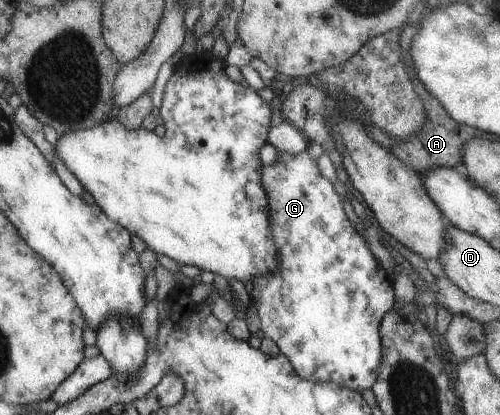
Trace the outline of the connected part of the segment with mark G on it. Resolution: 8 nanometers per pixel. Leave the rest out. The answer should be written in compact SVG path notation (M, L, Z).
M306 151L297 154L289 154L286 152L278 152L274 163L268 166L262 166L261 181L264 191L267 195L267 206L270 213L270 231L274 238L274 243L278 246L278 259L280 259L279 268L275 269L266 276L260 276L251 281L248 285L248 292L253 302L256 304L256 315L260 319L260 330L263 337L268 337L274 341L279 348L279 353L284 354L290 365L301 378L315 382L334 382L335 384L347 387L353 392L361 392L368 389L375 383L378 377L379 361L382 357L382 341L379 336L379 325L386 315L394 307L394 295L392 295L391 278L379 265L379 261L373 256L365 241L360 237L354 227L348 223L344 211L342 211L341 198L334 193L332 185L328 179L324 179L318 169L316 169L316 161L310 159L306 155Z

